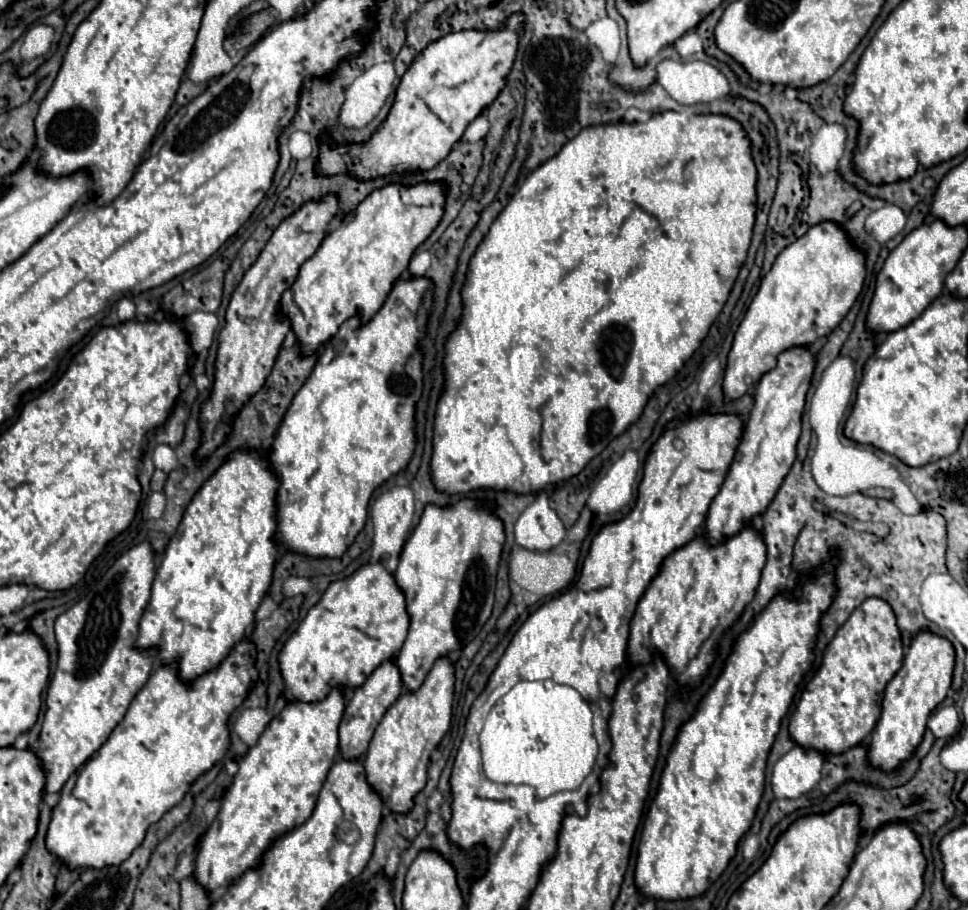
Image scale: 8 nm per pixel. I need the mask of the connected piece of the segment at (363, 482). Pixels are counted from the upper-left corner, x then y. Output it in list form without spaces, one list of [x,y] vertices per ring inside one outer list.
[[[400,278],[392,292],[388,294],[384,306],[376,312],[376,316],[372,320],[368,320],[366,324],[362,322],[360,314],[348,318],[340,330],[332,336],[332,352],[324,352],[318,356],[318,362],[310,374],[310,378],[306,380],[306,384],[300,388],[300,392],[294,396],[282,426],[272,442],[272,450],[270,450],[270,462],[274,466],[274,470],[280,474],[280,488],[278,488],[278,530],[276,530],[276,538],[280,542],[284,542],[290,550],[294,552],[302,552],[308,556],[316,556],[316,558],[338,558],[346,552],[346,548],[354,542],[356,534],[364,528],[366,524],[366,516],[368,516],[368,502],[372,492],[384,484],[388,478],[396,476],[400,470],[404,470],[410,462],[410,458],[414,456],[416,450],[416,404],[420,402],[422,396],[422,360],[412,360],[416,348],[418,348],[418,324],[416,324],[416,316],[420,306],[424,304],[424,294],[430,288],[432,280],[430,278]]]

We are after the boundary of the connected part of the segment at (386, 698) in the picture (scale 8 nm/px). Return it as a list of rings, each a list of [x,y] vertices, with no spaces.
[[[384,660],[370,676],[368,680],[360,686],[354,688],[348,696],[348,704],[344,710],[344,718],[340,722],[340,754],[348,760],[362,756],[368,750],[368,744],[374,736],[376,726],[380,724],[384,712],[388,706],[400,696],[402,684],[400,684],[400,672],[396,672],[396,664],[392,660]]]

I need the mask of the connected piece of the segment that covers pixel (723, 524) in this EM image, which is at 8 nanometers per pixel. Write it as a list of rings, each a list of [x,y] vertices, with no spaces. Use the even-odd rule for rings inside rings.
[[[790,348],[778,356],[776,368],[768,370],[754,392],[754,408],[746,420],[742,444],[736,450],[736,458],[730,472],[710,504],[706,518],[706,538],[710,544],[722,542],[734,536],[748,524],[756,514],[764,512],[772,496],[778,492],[782,480],[790,472],[796,460],[796,442],[802,432],[802,412],[806,404],[806,394],[816,368],[816,354],[804,348]]]

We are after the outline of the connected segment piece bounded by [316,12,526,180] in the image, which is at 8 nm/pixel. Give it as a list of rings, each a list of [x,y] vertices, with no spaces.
[[[514,12],[504,20],[500,30],[452,32],[432,42],[402,76],[396,102],[386,122],[366,144],[330,146],[328,138],[322,136],[316,172],[330,176],[348,170],[356,178],[368,180],[390,172],[434,168],[450,154],[452,146],[460,142],[466,126],[482,114],[504,88],[518,54],[524,26],[524,14]]]

